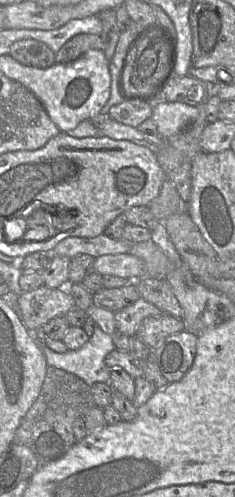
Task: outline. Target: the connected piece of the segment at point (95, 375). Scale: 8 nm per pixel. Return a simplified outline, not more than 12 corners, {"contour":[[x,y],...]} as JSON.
{"contour":[[96,327],[78,350],[57,353],[30,331],[49,367],[86,384],[110,383],[112,336]]}

